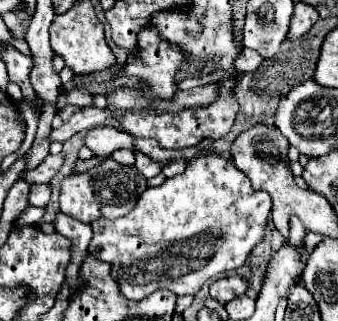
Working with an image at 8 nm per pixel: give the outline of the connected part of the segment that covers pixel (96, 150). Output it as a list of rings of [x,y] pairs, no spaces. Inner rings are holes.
[[[99,126],[99,128],[93,128],[85,136],[85,146],[95,156],[109,158],[113,152],[123,150],[123,148],[135,152],[135,136],[131,136],[129,132],[123,132],[119,128],[113,128],[113,126]]]

